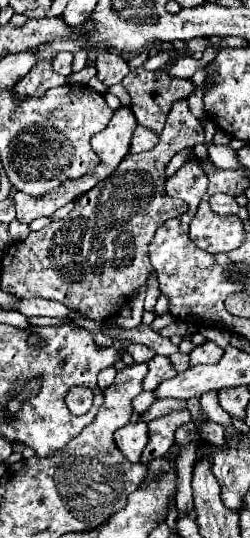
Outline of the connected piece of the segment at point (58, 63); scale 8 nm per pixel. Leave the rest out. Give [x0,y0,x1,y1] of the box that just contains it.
[53,52,73,76]

